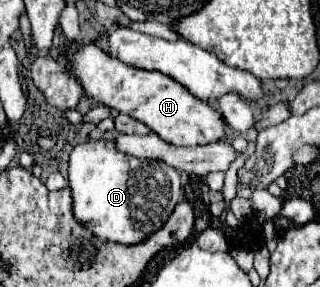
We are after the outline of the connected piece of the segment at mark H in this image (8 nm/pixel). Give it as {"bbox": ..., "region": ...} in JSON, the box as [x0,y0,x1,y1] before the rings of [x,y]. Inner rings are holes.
{"bbox":[63,45,225,145],"region":[[[69,45],[65,49],[63,59],[69,63],[71,73],[79,79],[89,99],[105,103],[109,109],[135,117],[171,145],[209,145],[225,137],[223,115],[207,101],[201,101],[191,95],[181,83],[159,71],[129,67],[119,59],[109,57],[95,45],[85,45],[79,49]]]}

